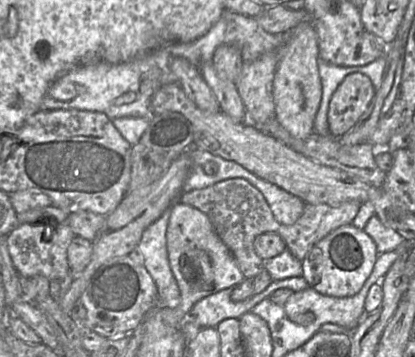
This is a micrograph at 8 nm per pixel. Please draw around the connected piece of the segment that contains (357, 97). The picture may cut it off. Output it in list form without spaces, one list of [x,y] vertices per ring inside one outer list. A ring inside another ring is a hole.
[[[360,72],[348,74],[338,85],[329,102],[327,115],[329,134],[333,137],[340,138],[349,132],[368,108],[374,94],[375,89],[368,76]]]

